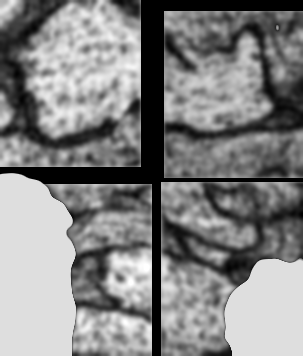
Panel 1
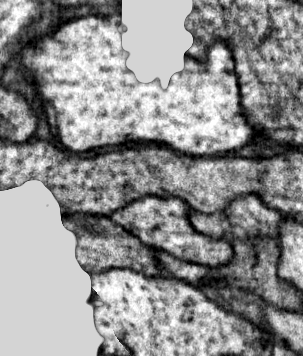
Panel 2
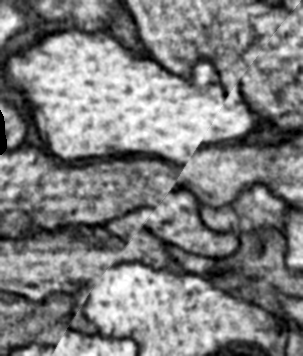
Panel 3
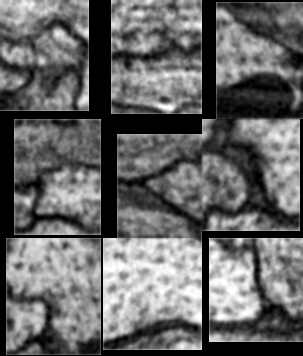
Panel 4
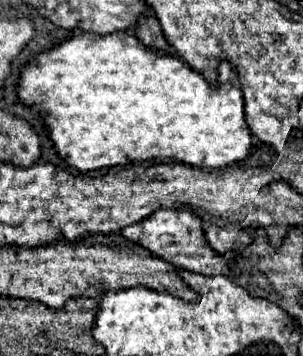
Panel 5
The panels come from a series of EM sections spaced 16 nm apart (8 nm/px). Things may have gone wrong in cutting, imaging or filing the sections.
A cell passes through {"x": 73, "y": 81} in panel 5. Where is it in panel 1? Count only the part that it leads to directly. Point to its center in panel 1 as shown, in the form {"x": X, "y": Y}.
{"x": 82, "y": 63}

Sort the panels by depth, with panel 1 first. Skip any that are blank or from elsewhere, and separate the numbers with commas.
1, 2, 3, 4, 5

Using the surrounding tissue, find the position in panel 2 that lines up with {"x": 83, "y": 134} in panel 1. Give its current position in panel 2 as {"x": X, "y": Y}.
{"x": 105, "y": 146}

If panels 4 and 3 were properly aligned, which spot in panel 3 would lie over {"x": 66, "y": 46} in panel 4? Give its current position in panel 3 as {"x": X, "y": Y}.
{"x": 270, "y": 209}

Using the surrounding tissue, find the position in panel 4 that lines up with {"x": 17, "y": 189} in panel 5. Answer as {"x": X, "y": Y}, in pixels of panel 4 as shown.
{"x": 129, "y": 0}

